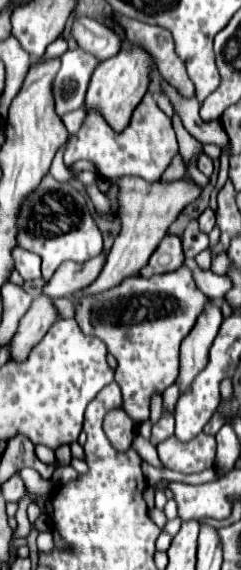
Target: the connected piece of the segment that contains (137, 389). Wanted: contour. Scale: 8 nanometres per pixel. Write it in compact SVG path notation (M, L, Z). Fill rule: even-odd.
M187 266L177 272L151 278L131 276L117 288L97 296L85 296L75 304L79 328L107 344L109 354L119 362L115 382L121 388L121 408L139 426L149 418L153 394L163 394L179 374L179 346L205 310L209 298L195 286Z

